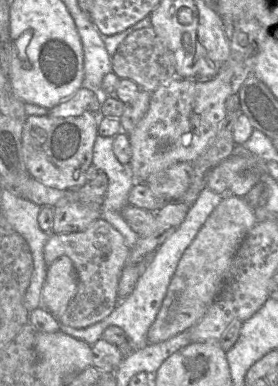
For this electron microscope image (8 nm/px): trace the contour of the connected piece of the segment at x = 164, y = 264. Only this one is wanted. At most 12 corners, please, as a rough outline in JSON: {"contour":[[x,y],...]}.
{"contour":[[200,192],[108,317],[59,331],[93,346],[112,325],[145,348],[181,256],[226,195]]}

